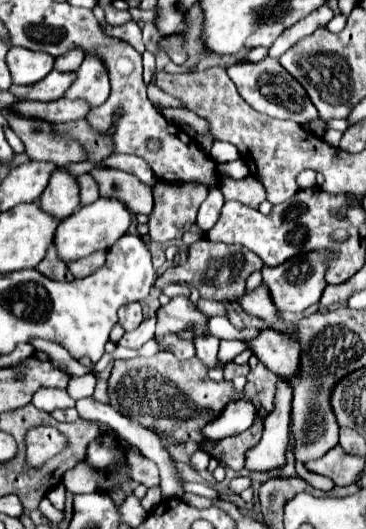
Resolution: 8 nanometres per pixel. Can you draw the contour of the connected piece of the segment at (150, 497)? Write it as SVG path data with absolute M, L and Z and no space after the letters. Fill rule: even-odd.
M160 486L148 489L146 495L140 502L146 512L149 512L151 508L155 508L158 505L158 502L159 504L162 502Z

